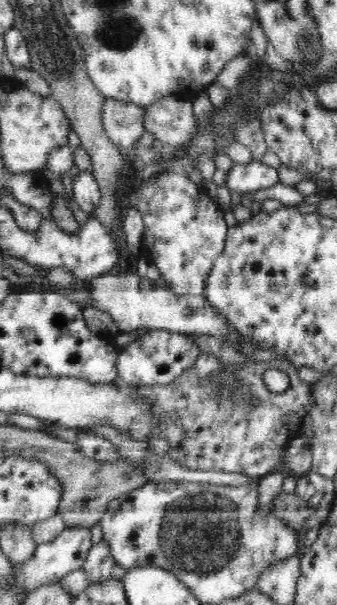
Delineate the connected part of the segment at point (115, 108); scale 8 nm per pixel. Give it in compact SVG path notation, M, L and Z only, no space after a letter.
M105 98L102 105L104 131L112 144L119 148L121 157L127 151L133 151L145 132L143 106L119 99Z

